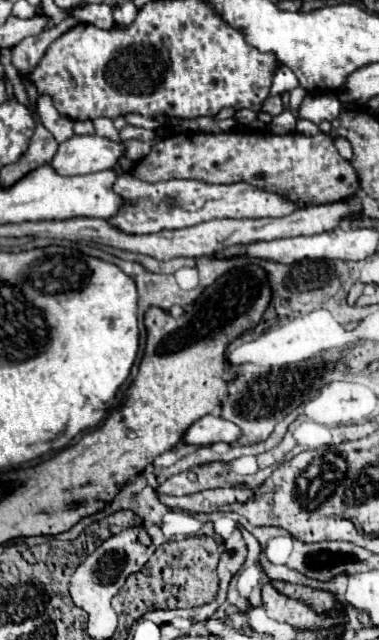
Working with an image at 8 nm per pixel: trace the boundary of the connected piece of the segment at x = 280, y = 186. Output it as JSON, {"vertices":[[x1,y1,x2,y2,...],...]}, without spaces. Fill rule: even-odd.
{"vertices":[[185,132,161,140,149,156,135,164,133,174,147,182,169,178,195,178,209,184,233,184,243,180,251,186,293,198,301,206,339,202,357,190,357,172,337,152,327,134,303,136,299,132,289,132,279,136,265,132,221,132,193,134,187,140,189,150,185,150]]}

